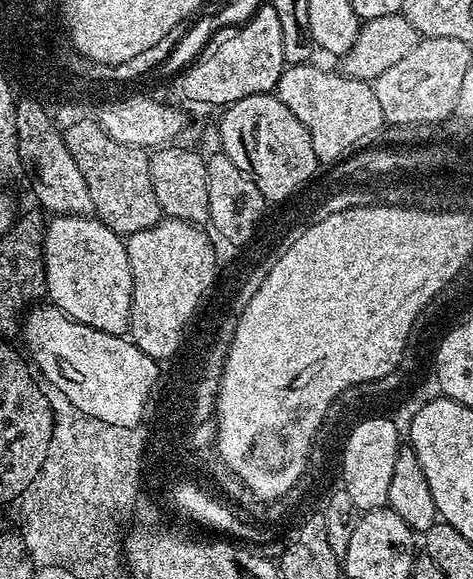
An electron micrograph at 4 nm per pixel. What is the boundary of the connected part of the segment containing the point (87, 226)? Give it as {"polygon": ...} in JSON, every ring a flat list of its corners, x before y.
{"polygon":[[59,216,45,225,46,241,42,244,42,257,46,263,45,295,53,307,84,326,104,330,104,334,121,336,129,329,132,310,132,270,128,266,126,241,113,232,104,221,89,216]]}

